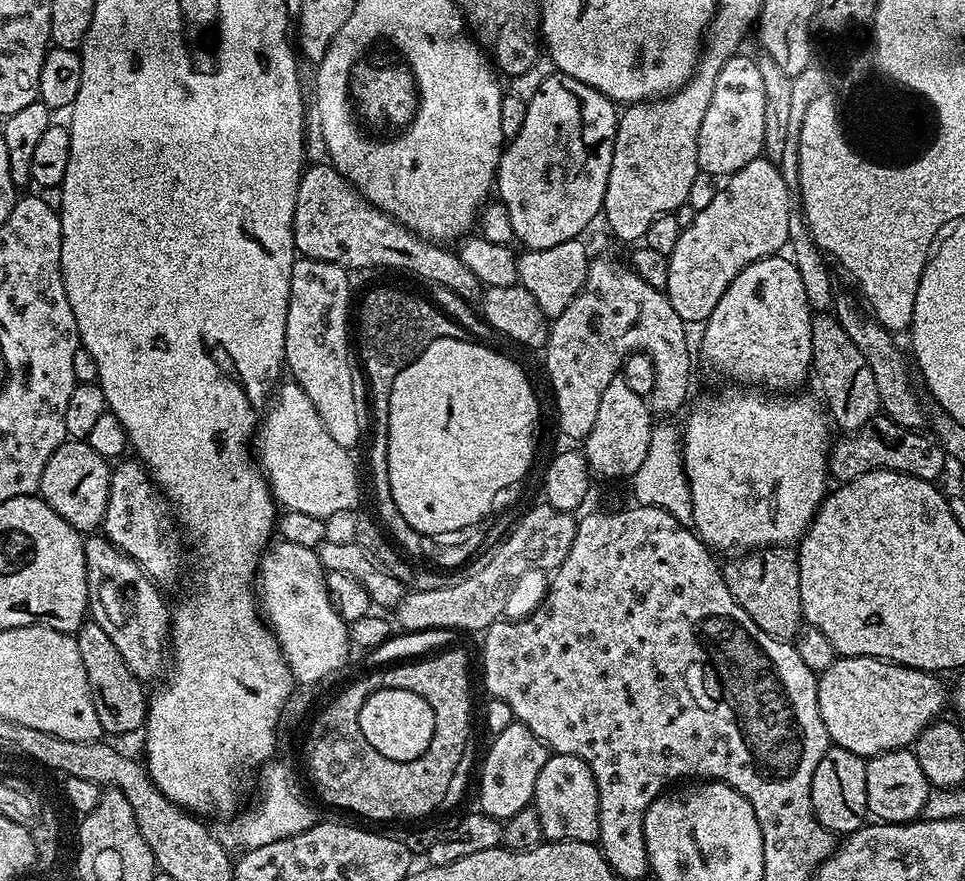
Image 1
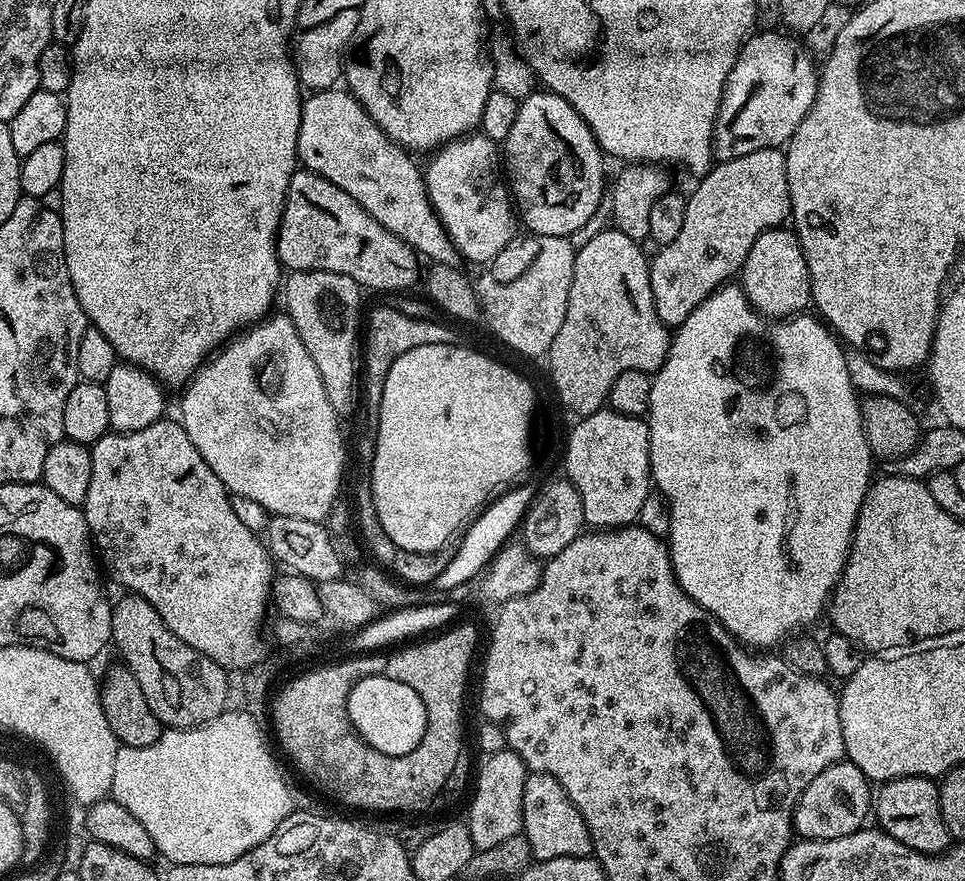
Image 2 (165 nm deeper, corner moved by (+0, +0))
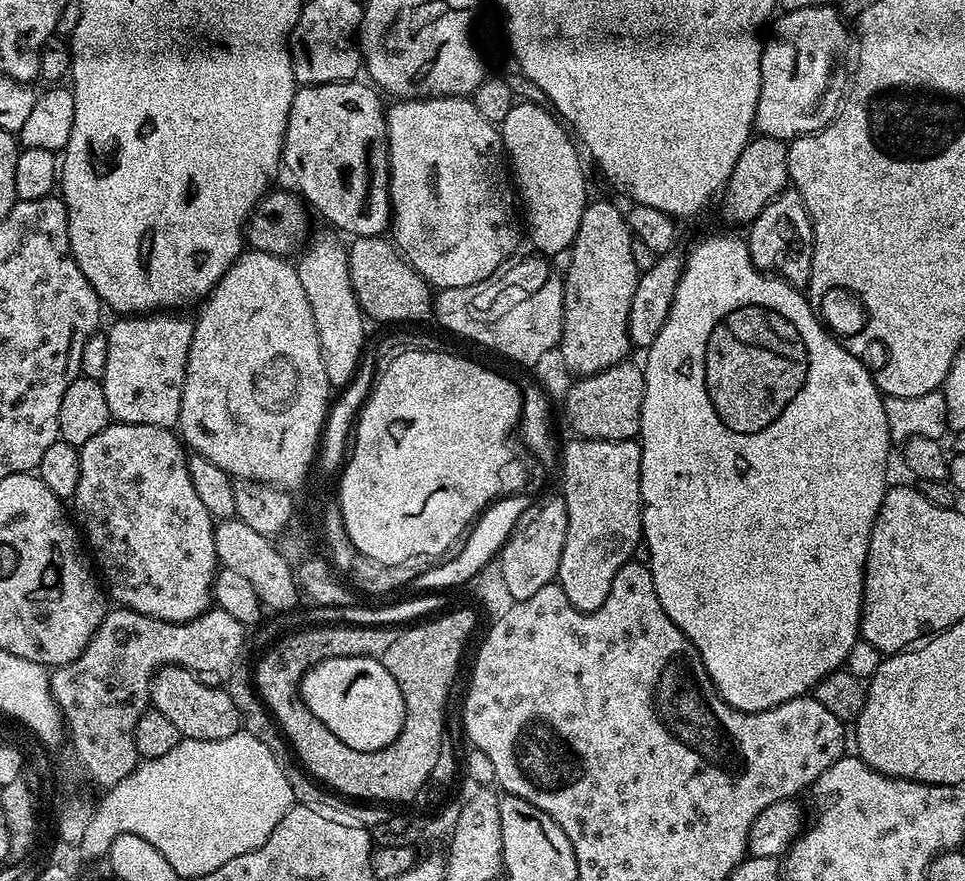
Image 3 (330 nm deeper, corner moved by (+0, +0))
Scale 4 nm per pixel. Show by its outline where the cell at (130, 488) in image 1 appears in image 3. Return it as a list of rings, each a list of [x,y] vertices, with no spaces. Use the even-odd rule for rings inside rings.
[[[113,422],[108,425],[106,430],[102,430],[102,434],[94,434],[94,438],[90,438],[90,442],[86,442],[79,449],[80,473],[78,474],[78,490],[74,497],[77,516],[75,516],[75,519],[82,529],[83,539],[86,541],[90,552],[90,547],[92,547],[93,553],[91,552],[91,555],[94,557],[95,567],[98,569],[99,575],[106,585],[107,595],[111,599],[113,596],[116,599],[115,603],[119,607],[129,608],[138,614],[146,614],[150,618],[158,618],[166,622],[178,622],[181,624],[187,620],[198,618],[201,614],[207,612],[214,604],[212,583],[215,582],[218,571],[216,524],[214,523],[214,517],[210,514],[210,510],[206,510],[206,506],[202,506],[202,501],[199,500],[198,493],[194,490],[194,482],[190,482],[188,456],[186,455],[186,448],[182,443],[181,437],[171,428]]]

